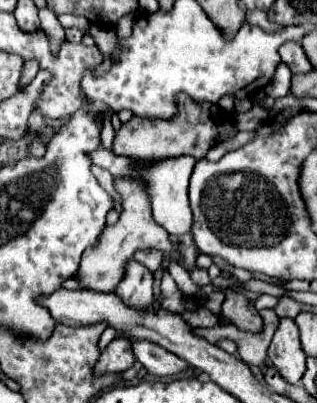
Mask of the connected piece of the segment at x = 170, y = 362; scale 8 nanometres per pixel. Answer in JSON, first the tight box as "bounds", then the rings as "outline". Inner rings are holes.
{"bounds":[131,338,189,376],"outline":[[[131,338],[131,350],[133,350],[135,358],[153,376],[173,376],[173,374],[185,372],[189,368],[185,360],[181,360],[179,356],[175,356],[173,352],[161,348],[159,344],[155,344],[151,340]]]}

